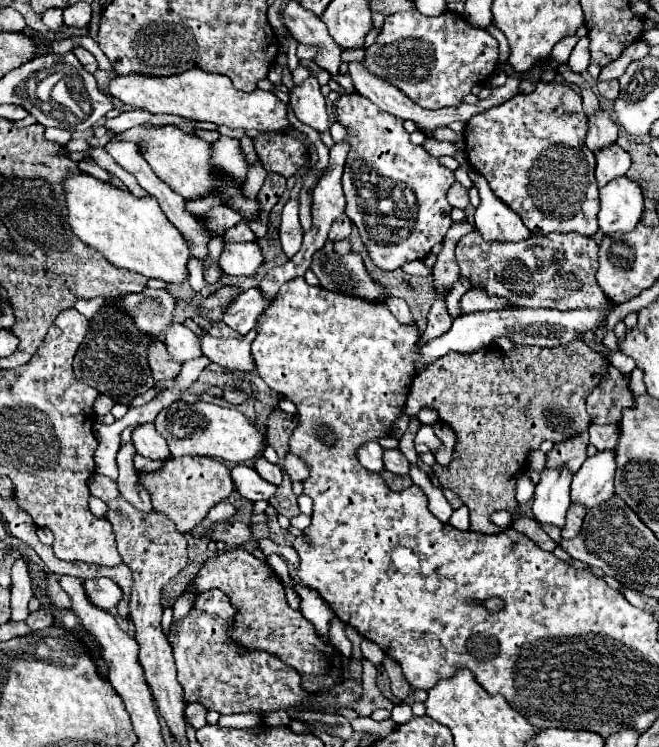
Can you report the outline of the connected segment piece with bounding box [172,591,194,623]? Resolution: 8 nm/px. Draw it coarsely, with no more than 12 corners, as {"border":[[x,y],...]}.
{"border":[[184,593],[174,603],[172,621],[182,621],[192,609],[192,595]]}

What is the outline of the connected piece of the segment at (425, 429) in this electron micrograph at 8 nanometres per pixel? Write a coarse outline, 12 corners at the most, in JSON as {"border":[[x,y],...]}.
{"border":[[432,425],[420,427],[416,443],[426,443],[430,451],[440,447]]}

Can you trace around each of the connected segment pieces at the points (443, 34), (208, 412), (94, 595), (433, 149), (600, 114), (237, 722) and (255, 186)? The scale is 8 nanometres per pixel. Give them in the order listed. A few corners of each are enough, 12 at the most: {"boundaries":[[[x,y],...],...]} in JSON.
{"boundaries":[[[446,11],[386,17],[366,69],[424,109],[490,81],[498,43]],[[172,403],[154,427],[174,457],[244,463],[266,433],[236,409]],[[86,579],[94,605],[110,611],[122,597],[110,579]],[[426,139],[422,147],[434,155],[456,155],[454,143]],[[604,109],[586,115],[586,147],[608,147],[618,139],[618,127]],[[253,712],[222,715],[221,727],[252,728],[262,724]],[[257,160],[248,170],[243,193],[256,199],[268,172]]]}

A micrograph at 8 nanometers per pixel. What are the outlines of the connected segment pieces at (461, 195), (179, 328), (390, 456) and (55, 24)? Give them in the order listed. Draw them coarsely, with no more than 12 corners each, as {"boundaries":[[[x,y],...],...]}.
{"boundaries":[[[454,183],[448,191],[452,207],[466,209],[470,205],[468,191]],[[170,325],[166,349],[180,363],[202,355],[198,337]],[[398,449],[382,455],[386,471],[408,475],[410,463]],[[60,9],[44,11],[44,19],[50,31],[60,31],[62,11]]]}

